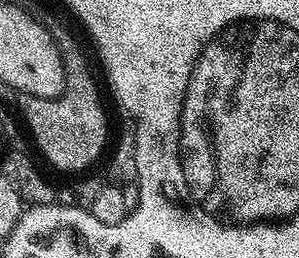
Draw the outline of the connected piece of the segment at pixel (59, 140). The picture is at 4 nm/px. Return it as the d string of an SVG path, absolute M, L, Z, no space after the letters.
M52 24L50 26L51 31L51 37L55 40L55 45L57 48L59 48L59 54L61 55L61 59L63 60L63 91L59 94L57 97L28 97L24 96L22 98L23 101L19 105L19 109L21 112L23 112L23 121L22 124L25 126L27 124L27 129L29 132L31 132L31 137L33 140L35 140L35 145L37 148L39 148L39 153L41 156L44 157L45 160L48 161L49 164L52 165L55 169L60 169L63 173L75 173L71 175L79 175L82 174L84 171L82 169L87 169L90 167L91 164L94 163L95 160L98 159L99 156L104 153L105 150L108 148L107 145L107 113L105 110L103 110L103 101L101 98L99 98L99 89L97 86L95 86L95 77L93 74L91 74L91 69L89 66L87 66L87 57L85 54L82 53L81 50L79 50L79 45L77 42L75 42L75 37L73 34L70 33L67 29L62 29L59 25Z

